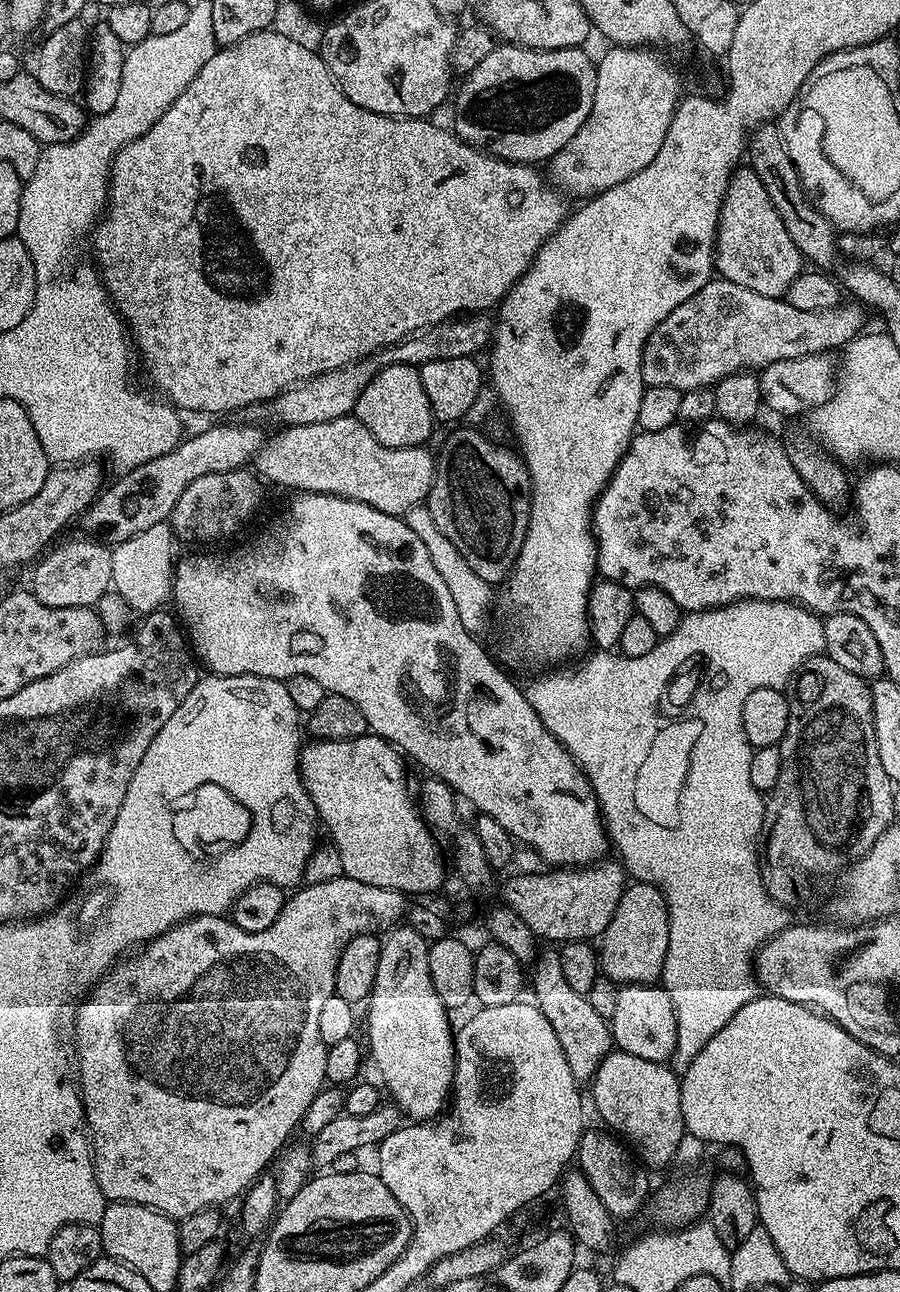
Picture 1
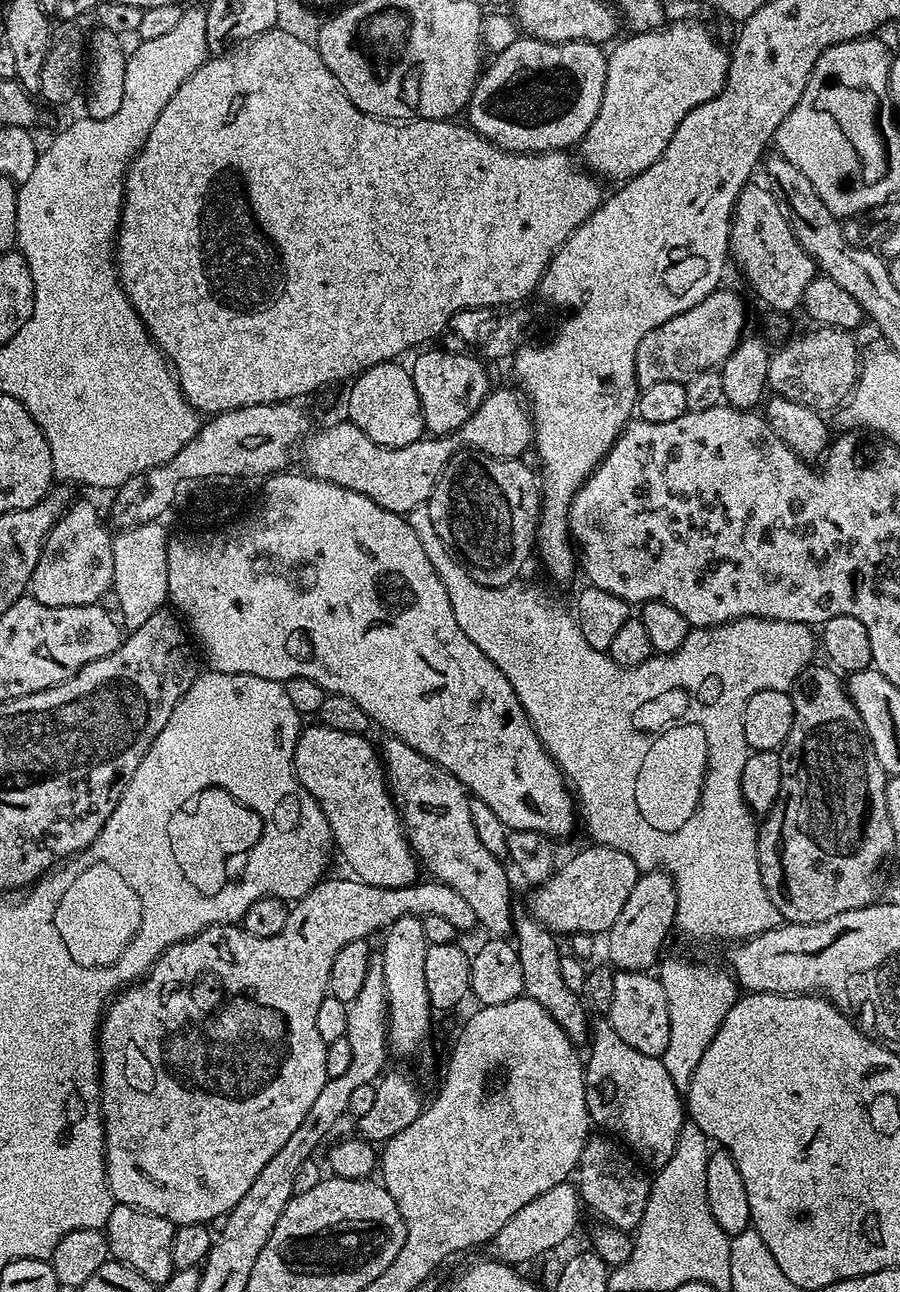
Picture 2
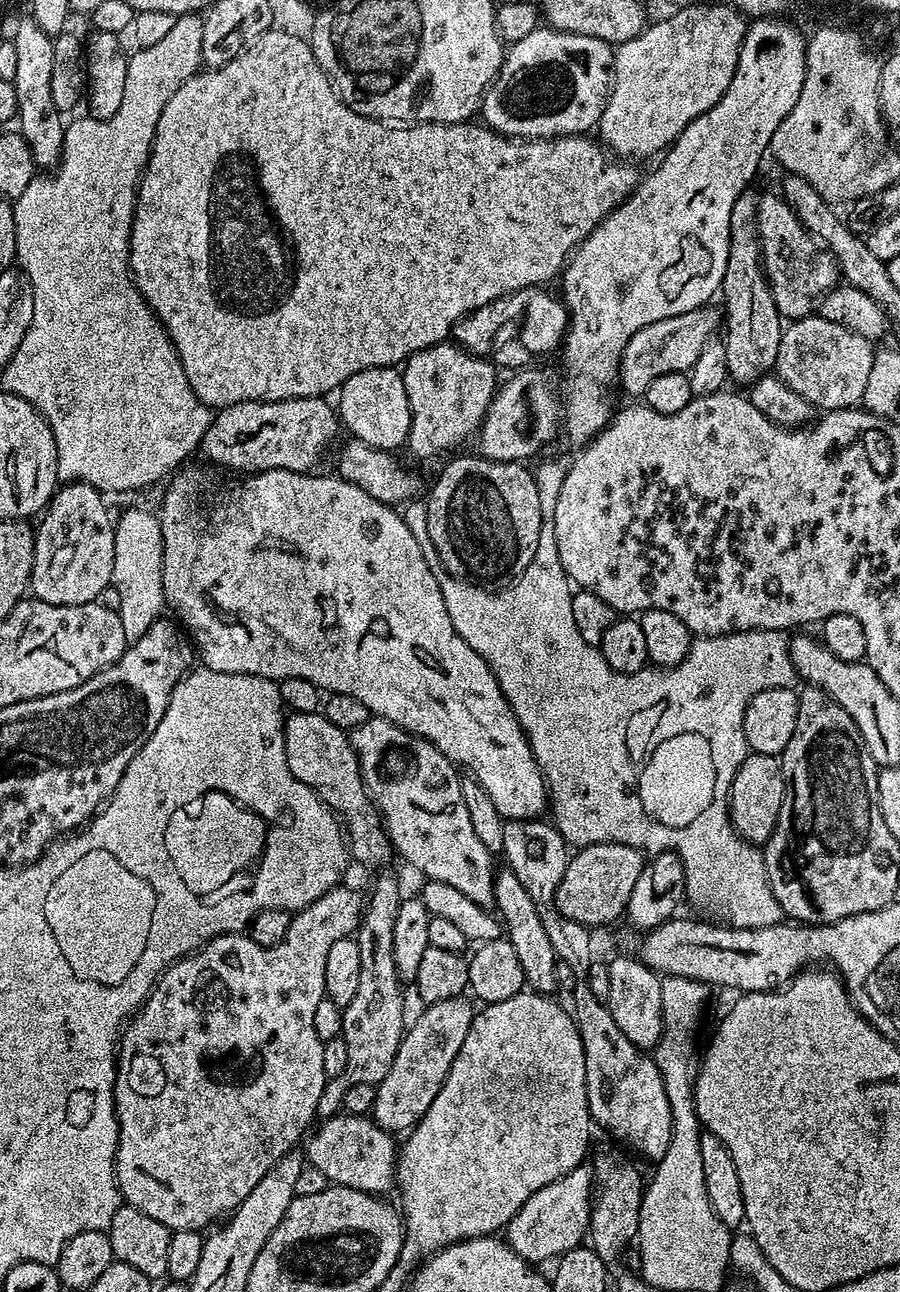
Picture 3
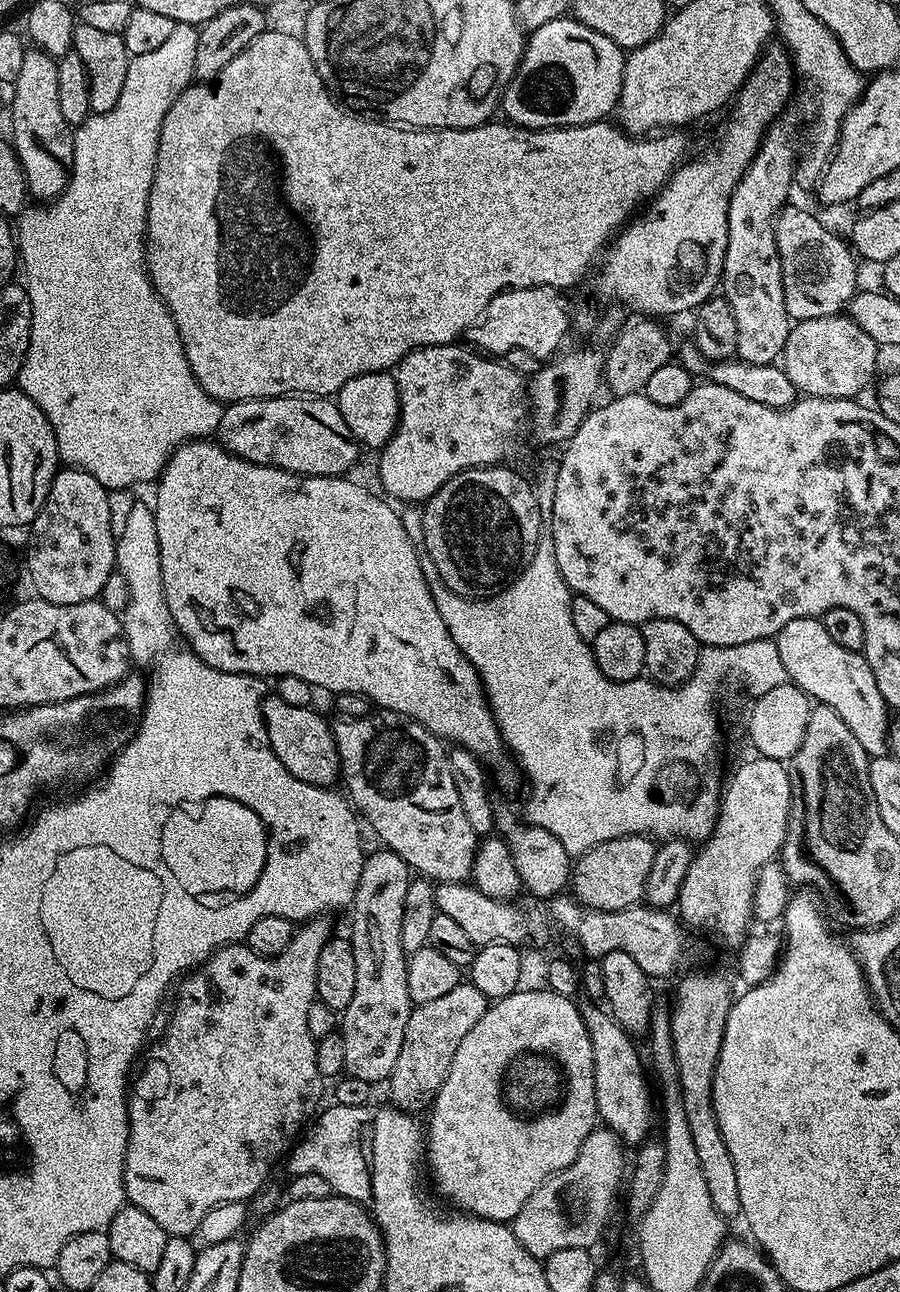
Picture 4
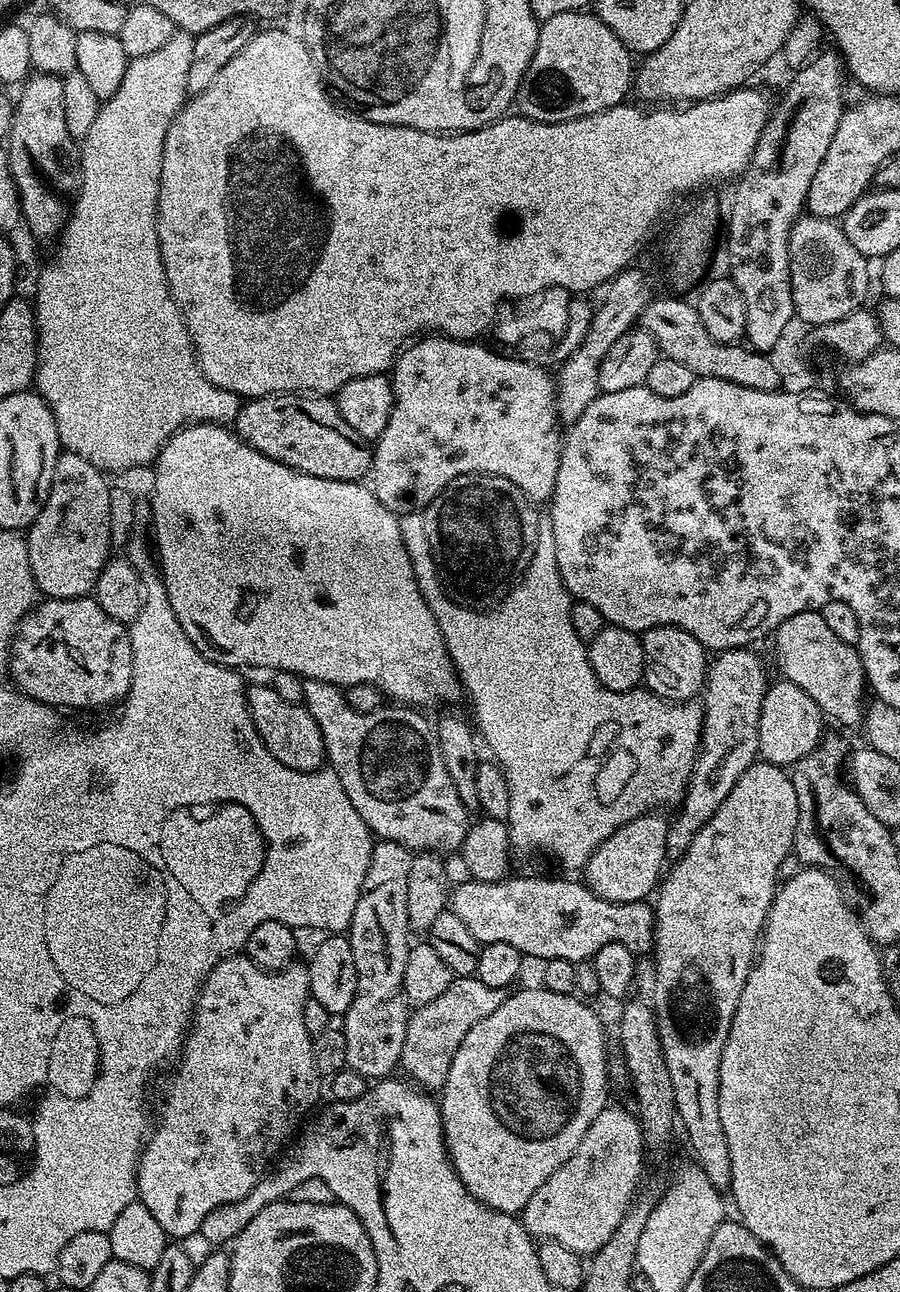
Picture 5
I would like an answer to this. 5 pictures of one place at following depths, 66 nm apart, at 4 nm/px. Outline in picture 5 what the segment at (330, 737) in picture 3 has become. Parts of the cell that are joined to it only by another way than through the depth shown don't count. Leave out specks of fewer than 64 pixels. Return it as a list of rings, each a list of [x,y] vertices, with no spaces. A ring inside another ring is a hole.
[[[271,683],[256,684],[247,689],[246,699],[254,730],[262,738],[266,750],[290,770],[299,772],[317,771],[325,763],[324,736],[318,730],[318,722],[308,713],[303,704],[286,702],[274,690]]]

